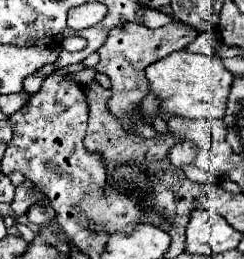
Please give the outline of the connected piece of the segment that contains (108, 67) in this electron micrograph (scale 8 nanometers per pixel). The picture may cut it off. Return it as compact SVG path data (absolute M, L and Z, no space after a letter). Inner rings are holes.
M171 22L171 24L157 28L157 30L149 30L149 28L139 26L139 24L125 24L125 26L117 26L109 32L105 44L97 50L101 60L95 66L95 70L103 72L111 78L111 94L113 96L109 98L107 106L117 120L121 120L121 118L127 120L127 124L123 124L127 132L139 134L143 138L153 138L157 134L157 130L153 126L149 126L147 122L133 120L133 114L135 114L135 108L139 106L139 100L143 100L145 98L143 94L147 94L147 80L143 76L143 70L149 64L169 56L171 52L183 50L187 44L191 44L197 38L197 34L199 32L195 28L191 28L183 22Z

